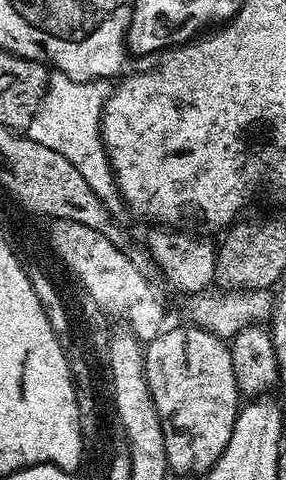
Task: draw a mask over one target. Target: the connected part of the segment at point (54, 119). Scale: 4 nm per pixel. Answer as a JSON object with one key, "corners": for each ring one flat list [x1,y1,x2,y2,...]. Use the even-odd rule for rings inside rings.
{"corners":[[50,72,49,89,45,92,45,98,39,111,35,111,35,115,31,119,27,135,35,143,43,143,43,147,51,147,51,151,59,151,59,155,63,155,63,159,69,160,77,168,79,175,83,175,83,180,89,184,91,191,95,191,95,195,99,195,103,207,107,207,113,220,121,223,124,222,124,217,130,216,129,206,122,199,121,192,117,190,117,176,113,174,113,168,101,138,101,113,105,110,105,100,109,98,110,92,110,86,104,80,73,81,62,73]]}

